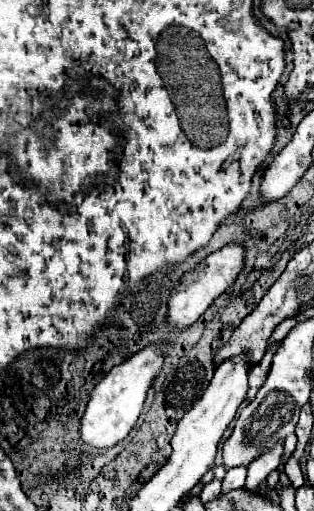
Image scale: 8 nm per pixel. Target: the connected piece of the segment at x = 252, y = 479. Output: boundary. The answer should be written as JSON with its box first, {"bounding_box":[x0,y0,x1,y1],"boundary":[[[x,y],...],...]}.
{"bounding_box":[245,444,283,494],"boundary":[[[277,444],[271,452],[267,452],[265,456],[259,456],[257,460],[253,460],[253,464],[249,464],[249,468],[247,468],[249,474],[247,474],[245,490],[259,494],[261,492],[261,484],[279,466],[281,454],[283,454],[283,444]]]}

